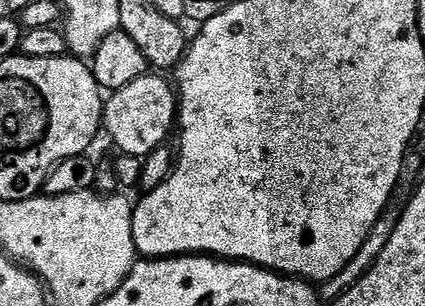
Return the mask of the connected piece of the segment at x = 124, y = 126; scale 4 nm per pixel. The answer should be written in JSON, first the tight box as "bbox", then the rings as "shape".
{"bbox":[104,74,180,158],"shape":[[[147,74],[136,78],[136,82],[128,82],[118,92],[113,93],[104,104],[104,132],[114,139],[117,150],[124,156],[136,156],[145,158],[156,149],[163,147],[167,143],[170,131],[175,131],[176,121],[180,116],[180,100],[176,95],[176,88],[173,83],[165,80],[162,74]]]}

